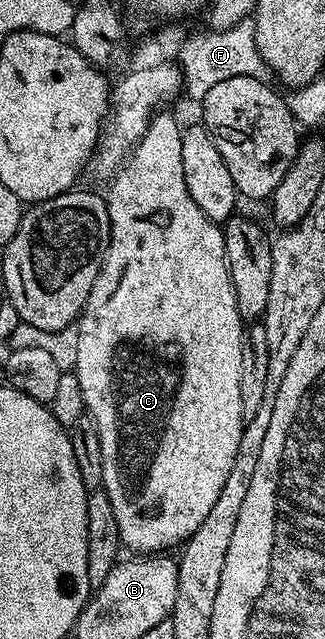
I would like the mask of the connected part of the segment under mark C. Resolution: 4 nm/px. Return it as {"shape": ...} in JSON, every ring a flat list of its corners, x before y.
{"shape":[[166,113,154,115,146,126,146,132,126,156,126,162,119,167,118,174,109,180,110,192,105,192,104,198,110,218,110,248,102,262,102,271,92,285,86,308,78,317,78,344,74,347,72,367,72,374,80,381,80,393,84,393,86,415,93,419,96,433,100,433,100,454,104,456,101,490,105,491,108,501,112,501,122,547,146,551,142,553,169,552,169,547,177,548,185,544,186,540,192,537,192,533,200,529,204,517,208,517,212,505,216,505,216,497,220,497,224,481,228,481,228,473,236,457,236,445,240,445,244,426,240,405,244,320,236,309,236,293,232,289,226,264,226,236,219,224,200,213,196,201,192,201,192,196,188,194,188,185,184,185,184,157,180,157,183,128,178,127,172,116,162,114]]}

